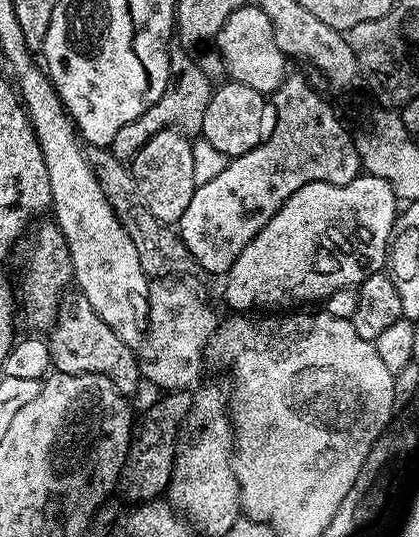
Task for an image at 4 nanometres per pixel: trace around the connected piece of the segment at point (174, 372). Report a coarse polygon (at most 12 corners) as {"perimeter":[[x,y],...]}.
{"perimeter":[[153,285],[138,370],[162,388],[203,379],[216,327],[192,285]]}

